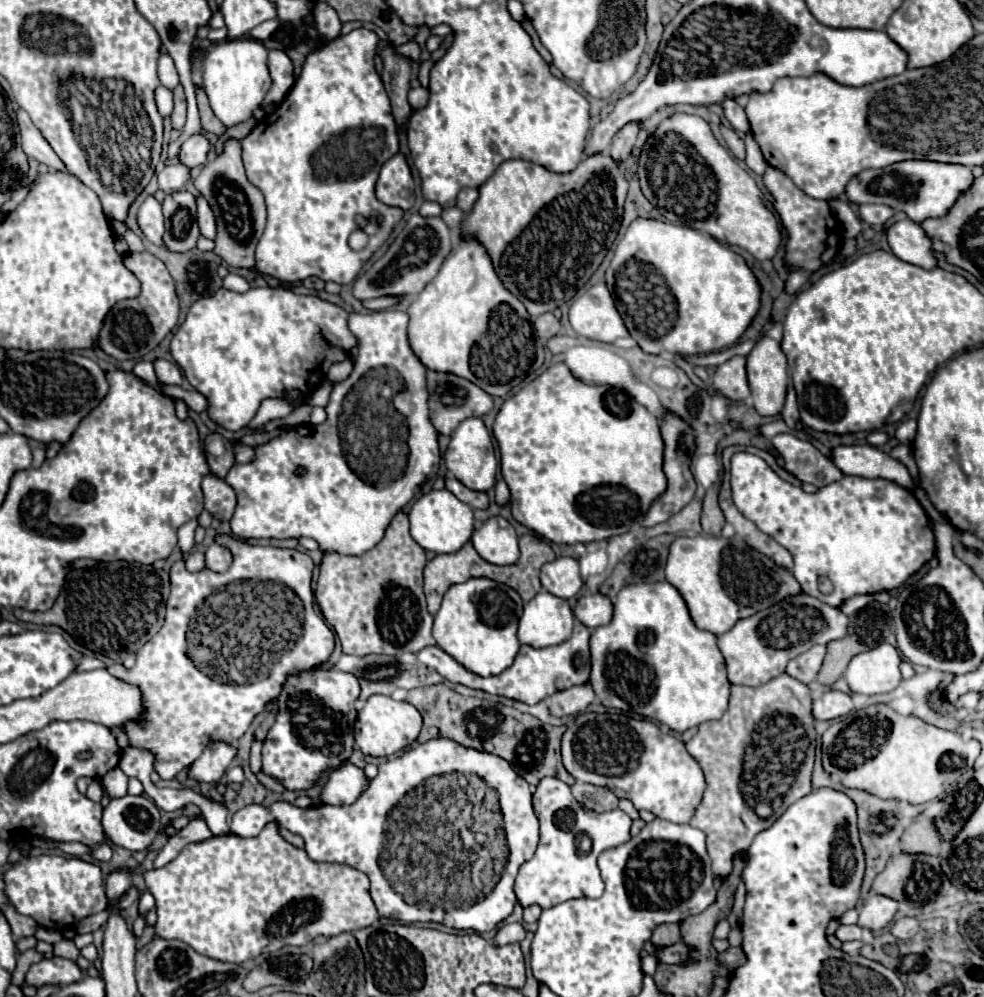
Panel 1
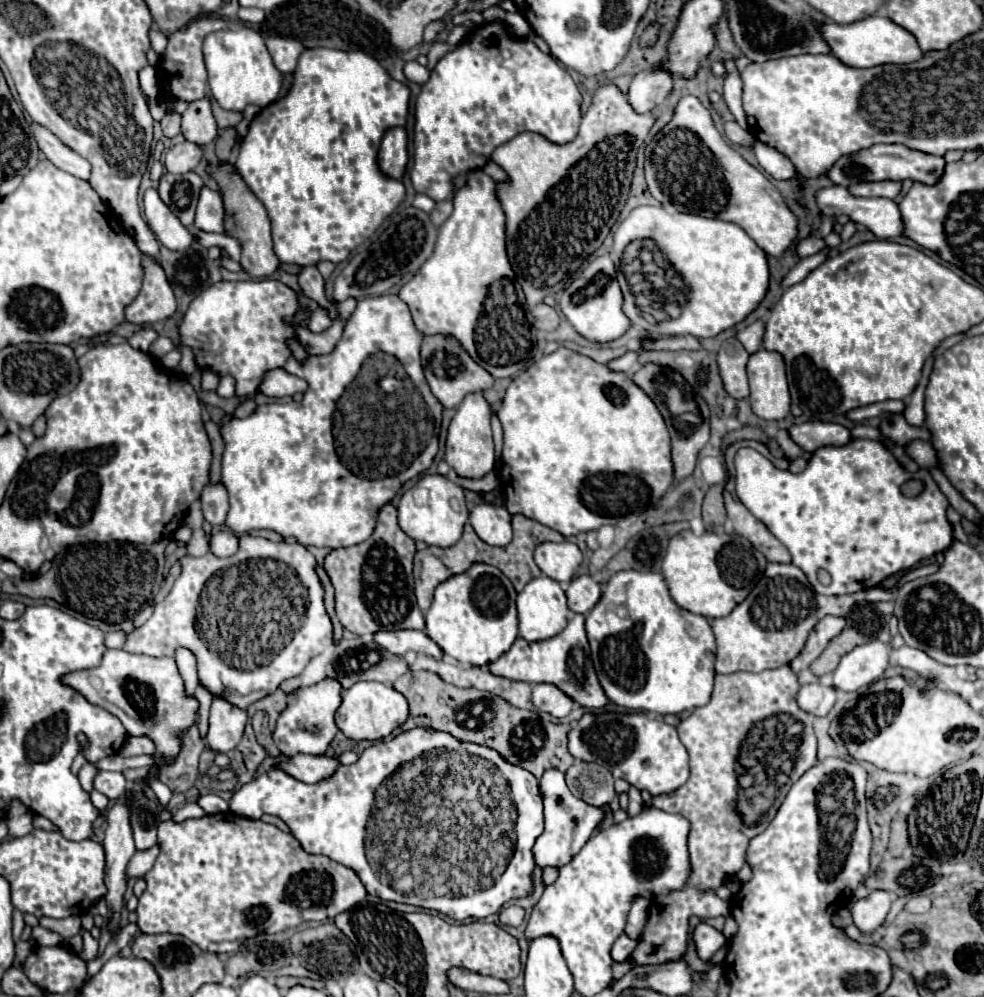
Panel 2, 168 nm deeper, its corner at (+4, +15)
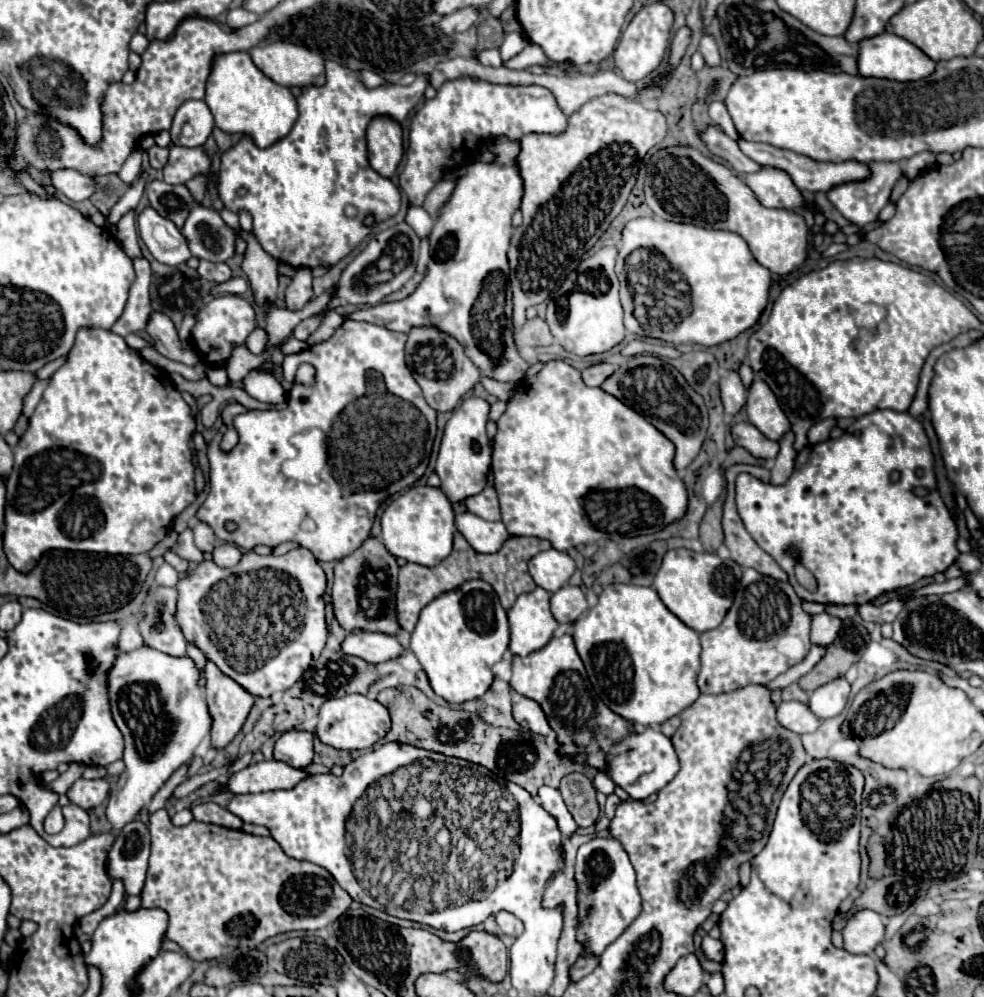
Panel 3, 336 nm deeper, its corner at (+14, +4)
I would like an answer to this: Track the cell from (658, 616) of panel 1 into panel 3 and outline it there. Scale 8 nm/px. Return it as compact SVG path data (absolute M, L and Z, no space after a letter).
M634 584L606 586L600 594L598 606L590 608L580 620L576 620L572 636L588 678L602 702L630 722L642 726L662 724L692 706L700 694L696 686L696 676L700 672L700 636L664 606L654 588Z

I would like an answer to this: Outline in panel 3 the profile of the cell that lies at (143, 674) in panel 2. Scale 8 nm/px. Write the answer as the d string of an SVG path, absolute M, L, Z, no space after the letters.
M150 646L118 656L108 686L112 714L126 742L126 768L118 776L106 808L112 830L132 822L164 782L194 756L202 738L210 734L212 716L198 682L200 670L190 656L168 656Z

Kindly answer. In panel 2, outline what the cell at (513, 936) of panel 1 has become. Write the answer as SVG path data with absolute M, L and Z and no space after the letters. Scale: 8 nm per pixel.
M510 905L504 911L500 911L500 923L502 925L514 925L518 927L524 921L524 909L518 905Z

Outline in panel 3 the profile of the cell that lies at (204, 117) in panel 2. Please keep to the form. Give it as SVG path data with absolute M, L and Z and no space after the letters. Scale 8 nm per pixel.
M188 100L184 102L172 122L170 136L172 144L178 146L202 146L214 128L214 118L204 100Z

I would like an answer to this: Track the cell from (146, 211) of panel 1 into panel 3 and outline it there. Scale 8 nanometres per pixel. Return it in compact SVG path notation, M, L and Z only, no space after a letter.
M148 206L144 212L140 212L138 228L140 228L140 238L144 240L144 244L158 262L176 266L192 256L188 242L184 240L176 224L160 216L154 208Z

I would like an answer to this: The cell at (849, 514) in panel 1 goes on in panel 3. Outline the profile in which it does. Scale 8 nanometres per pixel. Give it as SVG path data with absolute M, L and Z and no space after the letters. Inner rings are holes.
M876 410L854 420L854 424L840 438L830 438L802 448L796 456L792 476L782 486L764 484L750 474L740 474L736 480L738 514L758 546L768 552L788 574L788 582L796 588L796 594L800 598L826 606L860 606L872 602L884 592L902 590L912 586L920 578L930 578L936 572L946 572L958 560L958 526L944 500L936 492L932 464L934 456L930 450L930 440L922 424L914 416L896 410ZM918 468L924 470L920 478L916 476ZM920 486L930 490L926 502L924 498L918 498L914 494L914 488ZM790 544L800 548L802 564L818 582L816 592L808 592L794 578L794 558L786 554L786 546Z

